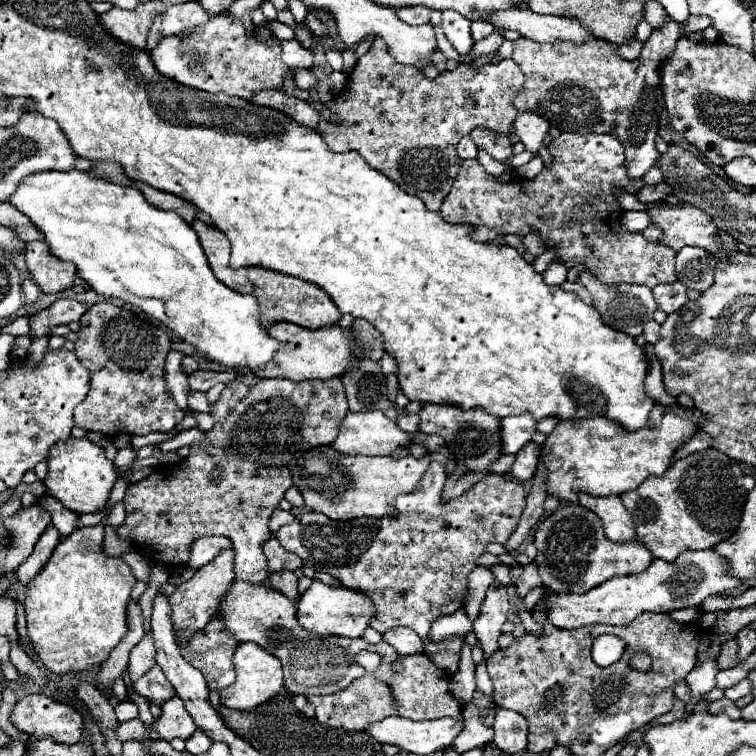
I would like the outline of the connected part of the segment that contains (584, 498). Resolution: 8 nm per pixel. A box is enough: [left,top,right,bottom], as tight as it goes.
[580,494,638,542]

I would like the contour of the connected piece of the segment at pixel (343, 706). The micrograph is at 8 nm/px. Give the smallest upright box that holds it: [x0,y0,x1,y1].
[308,674,398,732]

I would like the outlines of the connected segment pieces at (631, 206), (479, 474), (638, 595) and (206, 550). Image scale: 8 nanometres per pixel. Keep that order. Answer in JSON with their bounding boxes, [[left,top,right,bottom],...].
[[618,192,654,210],[420,404,502,500],[542,550,740,630],[188,536,232,568]]

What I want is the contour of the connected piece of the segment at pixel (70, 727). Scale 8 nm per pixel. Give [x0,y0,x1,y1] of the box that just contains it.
[10,694,84,744]

